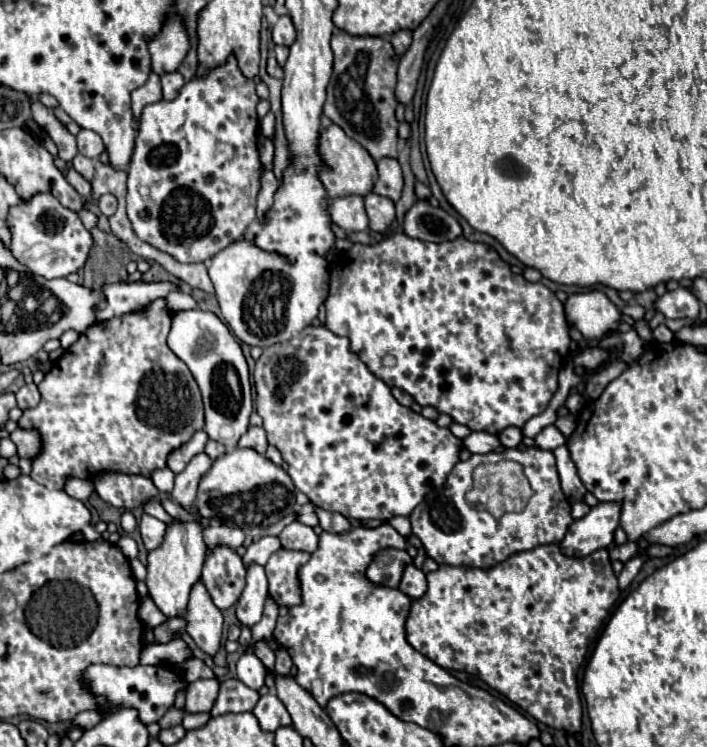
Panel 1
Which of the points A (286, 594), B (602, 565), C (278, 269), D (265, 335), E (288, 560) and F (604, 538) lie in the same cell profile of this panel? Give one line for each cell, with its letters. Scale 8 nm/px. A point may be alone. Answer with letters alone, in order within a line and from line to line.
A E
B
C D
F

